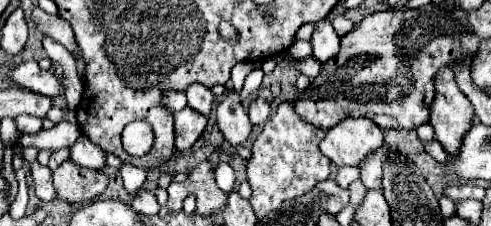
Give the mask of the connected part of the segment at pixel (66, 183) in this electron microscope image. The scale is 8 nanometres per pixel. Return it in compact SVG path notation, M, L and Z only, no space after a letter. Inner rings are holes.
M65 160L53 172L53 184L57 194L67 202L91 202L107 188L107 176L101 170L89 170Z

